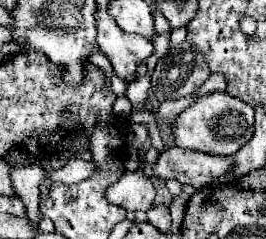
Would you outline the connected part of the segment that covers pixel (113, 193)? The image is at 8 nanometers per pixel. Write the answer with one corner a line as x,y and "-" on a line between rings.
126,171
120,181
106,189
106,199
128,211
148,211
154,205
156,189
142,171

